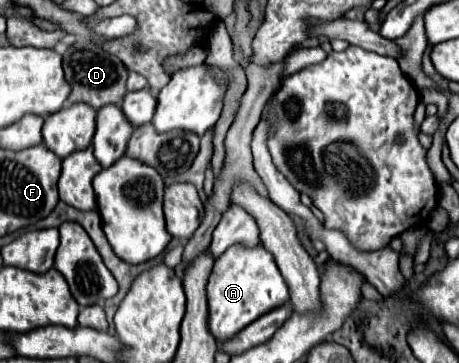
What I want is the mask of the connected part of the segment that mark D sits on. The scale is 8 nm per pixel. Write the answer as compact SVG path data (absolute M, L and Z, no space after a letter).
M77 40L73 46L67 48L63 54L63 70L65 78L71 84L69 102L85 102L93 110L99 110L107 104L119 104L125 96L125 80L127 80L127 68L115 54L107 54L101 46L93 42Z

